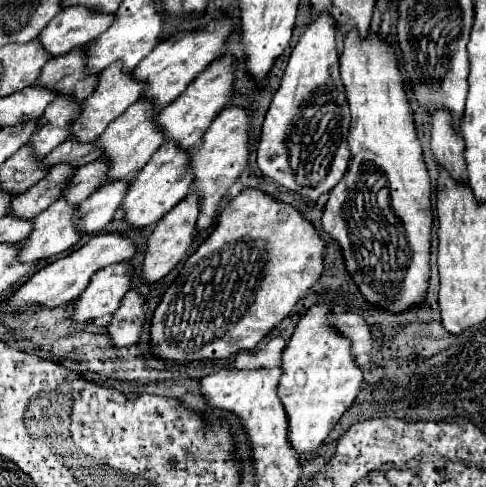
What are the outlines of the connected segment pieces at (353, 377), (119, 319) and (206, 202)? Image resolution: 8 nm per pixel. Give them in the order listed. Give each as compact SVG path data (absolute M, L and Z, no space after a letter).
M321 301L313 305L295 327L283 353L283 379L279 381L279 397L283 399L285 411L291 417L291 445L299 453L315 451L353 405L361 391L363 371L357 365L351 341L331 325L333 303Z
M127 291L121 307L115 311L111 323L109 323L109 337L111 343L117 347L125 347L131 343L137 343L143 327L145 327L145 305L147 297L137 291Z
M245 107L223 109L211 123L211 129L207 129L205 137L201 139L197 153L193 153L191 157L191 167L197 179L195 187L203 191L203 211L199 215L199 231L205 231L207 227L213 225L223 197L227 195L229 187L239 179L239 175L247 167L247 161L249 161L247 123L249 123L249 111Z

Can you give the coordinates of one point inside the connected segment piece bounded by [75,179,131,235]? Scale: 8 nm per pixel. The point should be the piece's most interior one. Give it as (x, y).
(97, 212)

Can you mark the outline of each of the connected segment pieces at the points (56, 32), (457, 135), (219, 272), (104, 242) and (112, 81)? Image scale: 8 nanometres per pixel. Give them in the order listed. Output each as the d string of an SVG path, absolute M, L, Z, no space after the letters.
M71 5L65 7L39 33L39 41L53 57L63 55L75 47L87 45L89 41L97 39L111 27L115 17L117 17L115 13L91 11L91 7L85 5Z
M437 109L431 115L431 151L437 163L447 167L453 179L463 179L465 175L465 141L459 127L453 125L453 115L449 109Z
M259 189L241 191L221 211L215 231L185 261L183 273L171 283L151 319L153 353L169 361L195 359L227 359L239 349L253 349L267 333L277 327L295 303L323 275L325 241L319 237L311 221L293 205L279 201Z
M109 231L103 235L93 235L85 245L81 245L71 255L55 259L55 261L47 263L45 267L41 267L25 285L19 287L19 291L13 293L13 297L7 303L13 307L19 307L19 309L23 309L27 305L45 305L45 307L69 305L87 289L95 271L99 271L111 263L129 261L135 255L135 251L137 251L137 245L125 233Z
M111 63L109 67L105 67L99 73L99 85L97 85L95 93L85 99L83 115L81 115L79 123L75 123L73 135L81 141L95 141L107 129L107 123L111 123L113 119L123 115L123 111L143 95L143 91L145 91L145 83L135 79L133 73L123 71L121 63Z

